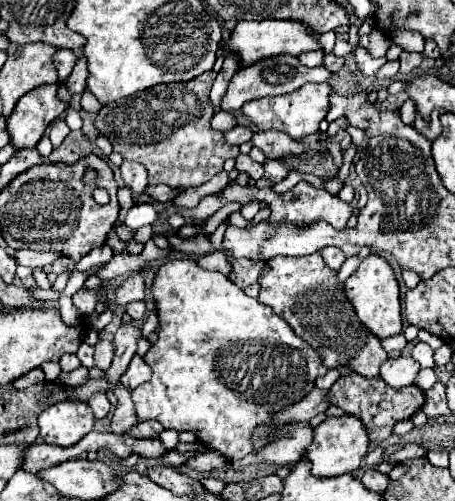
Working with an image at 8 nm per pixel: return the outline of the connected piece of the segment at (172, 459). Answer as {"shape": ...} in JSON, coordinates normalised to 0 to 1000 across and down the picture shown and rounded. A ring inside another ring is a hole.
{"shape":[[[387,896],[367,900],[360,910],[358,918],[365,926],[382,930],[382,932],[396,932],[402,928],[413,916],[418,916],[422,910],[431,908],[437,900],[429,902],[413,902],[409,906],[393,906]]]}

